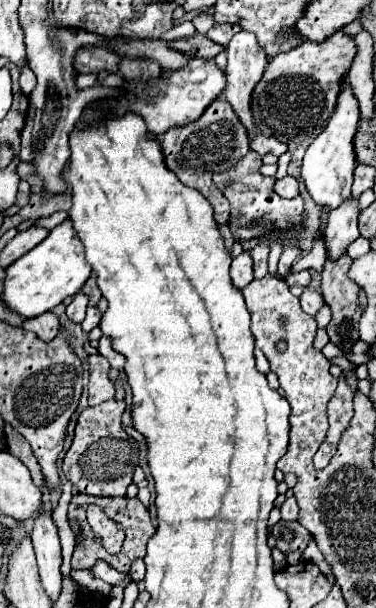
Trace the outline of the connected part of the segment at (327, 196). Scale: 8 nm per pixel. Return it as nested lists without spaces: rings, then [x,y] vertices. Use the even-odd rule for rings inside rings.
[[[343,83],[333,117],[329,119],[323,133],[311,143],[311,147],[307,149],[303,157],[303,165],[301,165],[301,179],[305,183],[305,189],[309,191],[311,199],[323,209],[331,211],[333,207],[339,207],[343,201],[351,197],[353,171],[357,167],[355,151],[353,151],[353,135],[357,131],[357,123],[359,123],[357,99],[353,97],[351,87]]]

